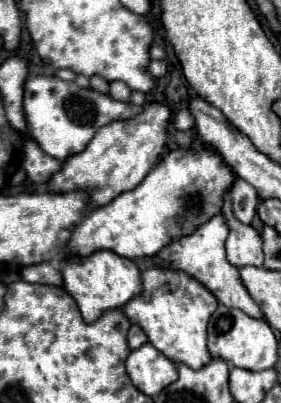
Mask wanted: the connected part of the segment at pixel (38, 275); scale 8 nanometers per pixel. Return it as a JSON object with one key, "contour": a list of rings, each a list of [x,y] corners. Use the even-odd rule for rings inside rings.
{"contour":[[[54,263],[28,265],[22,269],[22,279],[28,283],[40,283],[40,285],[56,285],[56,287],[64,285],[62,273]]]}

